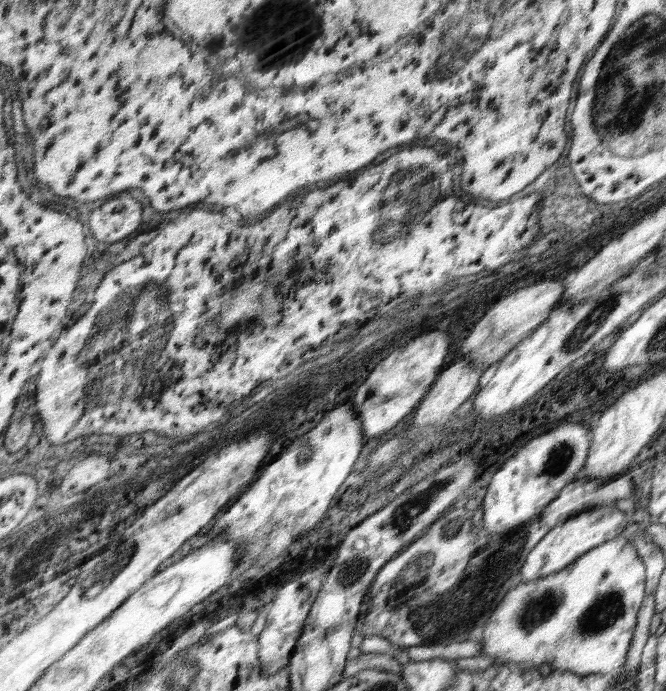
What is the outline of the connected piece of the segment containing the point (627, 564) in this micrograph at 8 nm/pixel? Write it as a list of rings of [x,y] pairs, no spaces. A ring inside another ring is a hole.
[[[617,537],[610,542],[598,546],[597,549],[590,550],[583,557],[578,558],[573,565],[566,566],[565,569],[559,570],[557,573],[551,574],[549,577],[539,578],[538,580],[529,580],[523,582],[522,580],[511,588],[500,601],[496,610],[492,614],[490,621],[484,626],[482,632],[482,646],[483,655],[494,658],[494,665],[511,665],[519,666],[521,669],[538,669],[550,670],[558,669],[559,671],[573,672],[574,674],[618,674],[624,668],[624,662],[628,664],[628,652],[632,646],[634,635],[637,634],[637,624],[639,621],[640,608],[644,598],[644,564],[638,558],[632,542],[628,538]]]

